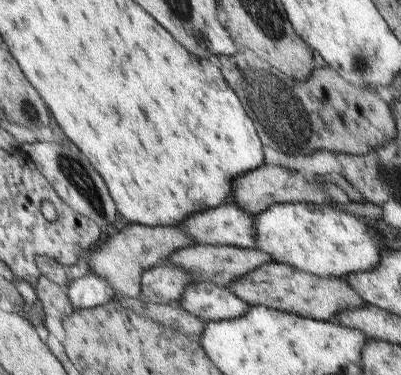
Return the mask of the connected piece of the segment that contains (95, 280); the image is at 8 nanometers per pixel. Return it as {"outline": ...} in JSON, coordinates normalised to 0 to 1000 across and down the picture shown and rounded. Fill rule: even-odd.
{"outline":[[[227,720],[214,736],[182,747],[167,771],[185,827],[234,824],[274,808],[289,784],[264,744]]]}

